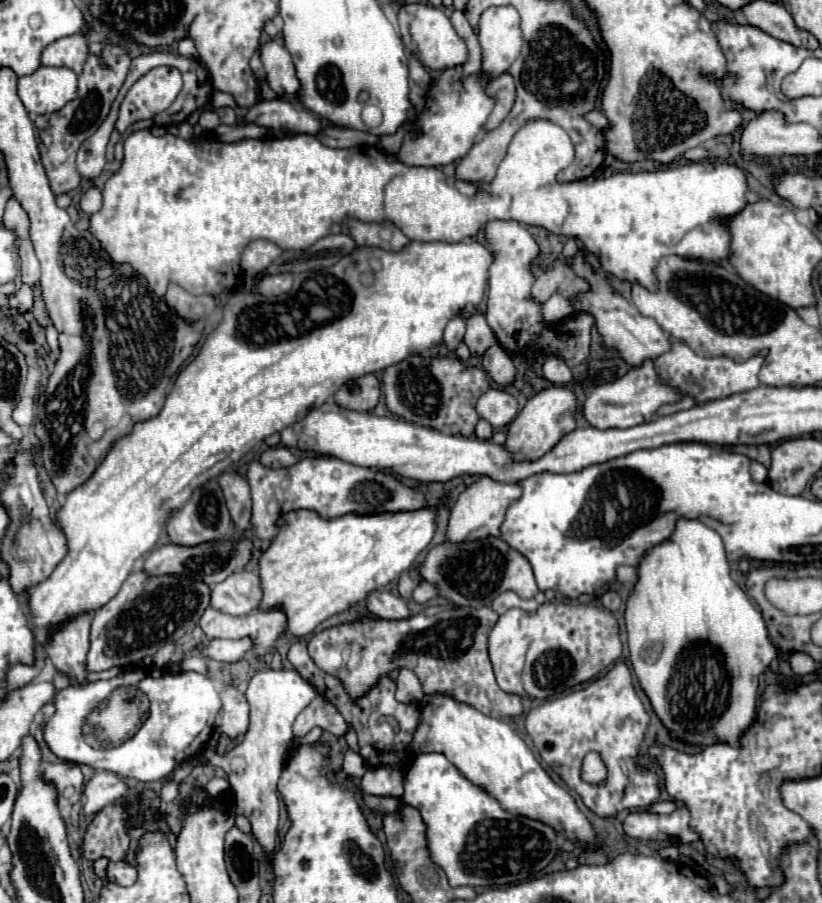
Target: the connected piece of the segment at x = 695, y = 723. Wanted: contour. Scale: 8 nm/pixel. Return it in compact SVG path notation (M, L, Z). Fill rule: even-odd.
M680 519L670 535L670 539L654 545L652 549L648 549L642 557L640 563L636 567L638 573L638 581L626 601L626 611L624 611L624 621L626 621L626 631L628 631L628 647L630 647L630 659L632 659L632 667L634 673L642 685L642 689L646 691L654 711L658 713L658 717L662 719L662 723L672 731L672 735L680 741L686 743L694 743L694 745L712 745L714 741L726 741L732 745L738 745L740 735L748 729L748 725L754 721L756 715L756 697L758 697L758 675L770 665L770 661L778 655L776 647L772 645L762 613L754 609L754 605L750 603L748 595L742 591L742 587L730 577L730 565L726 559L726 551L724 551L724 543L722 537L710 529L708 525L704 525L698 519Z

